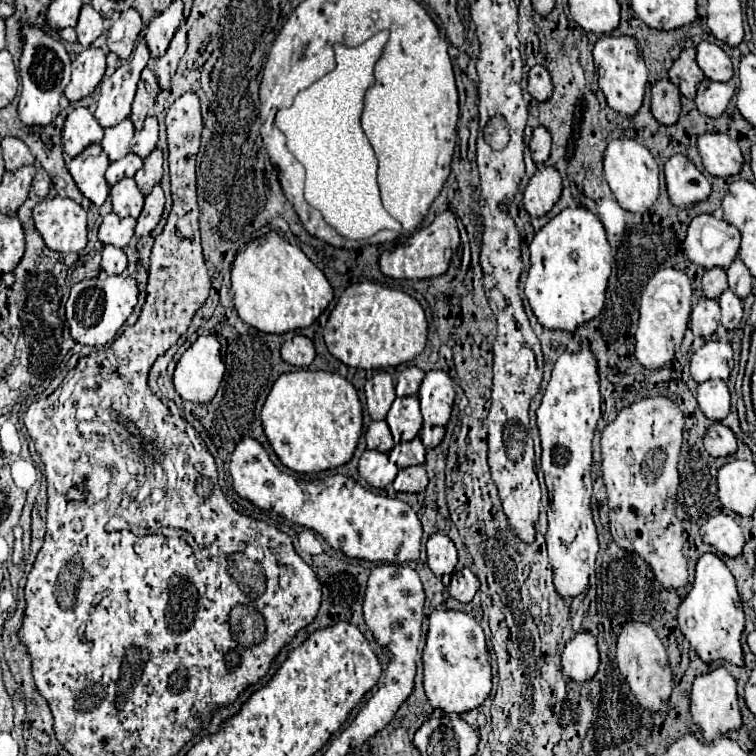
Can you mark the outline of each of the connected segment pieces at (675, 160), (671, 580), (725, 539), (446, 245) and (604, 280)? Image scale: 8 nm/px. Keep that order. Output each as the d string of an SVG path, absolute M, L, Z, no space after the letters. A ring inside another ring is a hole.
M682 154L672 156L664 164L664 176L670 202L678 208L688 208L708 200L712 194L712 182L706 178L692 160Z
M664 396L644 398L622 408L612 424L602 430L602 478L610 508L610 532L614 542L646 560L656 580L666 590L688 584L688 562L682 552L682 524L676 518L678 456L684 416Z
M716 514L700 528L702 542L716 548L716 552L736 558L742 554L744 536L730 514Z
M446 210L434 218L434 222L418 232L414 232L408 240L406 246L398 246L392 252L386 250L380 256L380 270L390 276L390 278L412 278L412 280L424 280L424 278L434 278L440 276L448 270L450 260L460 244L460 234L456 228L456 216Z
M582 206L566 208L556 218L552 218L530 242L530 272L528 272L526 286L524 286L526 298L530 302L534 316L538 318L538 322L542 326L546 326L548 330L572 332L578 326L596 318L602 312L604 300L606 300L606 284L608 284L608 276L610 276L610 258L612 258L612 254L610 254L610 244L606 240L604 226L590 210L586 210ZM572 250L578 252L576 262L570 258Z

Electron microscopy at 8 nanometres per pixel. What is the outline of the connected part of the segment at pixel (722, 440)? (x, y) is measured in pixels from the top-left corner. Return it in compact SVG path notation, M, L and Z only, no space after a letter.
M714 422L706 434L704 434L704 446L710 452L710 456L718 458L726 458L726 456L734 456L736 452L736 436L730 428L722 426L720 422Z

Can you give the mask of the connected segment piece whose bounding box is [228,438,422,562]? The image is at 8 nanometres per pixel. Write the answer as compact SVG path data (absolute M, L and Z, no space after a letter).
M246 438L236 446L236 450L230 456L228 470L234 482L234 490L240 498L250 500L258 508L274 510L276 514L284 516L286 520L292 520L294 524L316 530L334 550L340 550L350 558L370 560L370 562L412 562L412 560L418 560L420 556L422 524L416 512L398 498L386 498L386 496L374 494L366 490L364 486L360 486L356 480L342 474L324 476L318 480L300 480L300 478L288 476L272 464L272 460L268 458L268 452L254 438Z

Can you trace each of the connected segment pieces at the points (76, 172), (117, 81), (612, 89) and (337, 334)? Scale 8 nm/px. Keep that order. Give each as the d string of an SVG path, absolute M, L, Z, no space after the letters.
M100 144L88 146L82 154L68 160L68 170L78 186L78 190L96 206L102 206L108 198L110 186L106 184L104 172L108 168L108 156Z
M138 42L136 50L130 56L130 62L122 64L110 78L104 78L100 82L94 116L104 128L116 126L118 122L130 116L136 84L148 60L150 60L148 46L144 42Z
M602 36L594 46L594 64L598 70L600 90L604 92L608 106L620 114L634 116L642 106L648 78L638 42L630 36Z
M368 280L352 284L342 292L324 326L324 342L330 354L346 366L362 370L394 368L414 360L424 350L426 336L428 320L416 298Z

